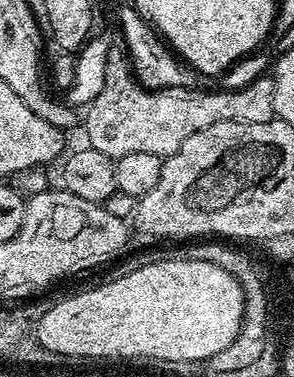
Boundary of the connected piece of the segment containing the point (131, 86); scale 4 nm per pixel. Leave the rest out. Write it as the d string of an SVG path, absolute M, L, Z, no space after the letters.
M111 47L105 67L104 88L84 112L84 128L89 147L115 158L124 154L147 153L170 156L196 130L216 122L268 122L274 115L274 82L263 74L258 80L234 91L197 92L197 87L168 88L151 91L138 83L124 49Z

